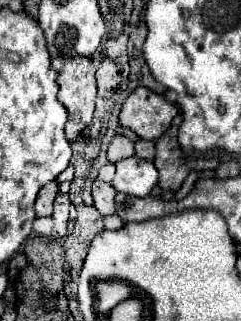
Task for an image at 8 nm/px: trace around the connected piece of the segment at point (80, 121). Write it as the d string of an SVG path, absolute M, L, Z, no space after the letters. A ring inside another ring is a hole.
M85 56L55 58L51 62L57 72L59 102L67 108L69 120L65 134L69 142L75 142L81 130L91 122L95 110L95 66Z

